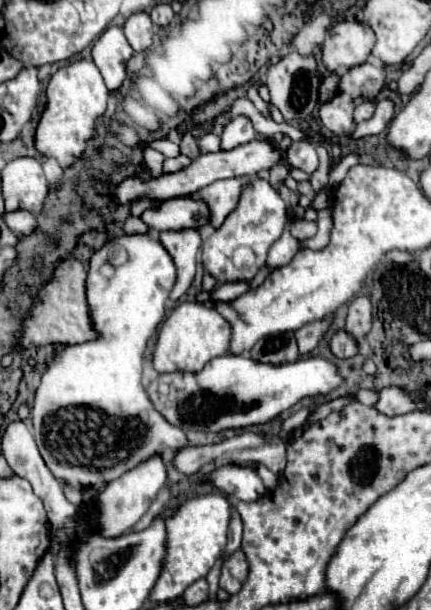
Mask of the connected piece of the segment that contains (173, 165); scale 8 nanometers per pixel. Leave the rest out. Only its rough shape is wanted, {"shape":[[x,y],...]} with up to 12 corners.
{"shape":[[183,154],[167,158],[163,172],[179,172],[191,160]]}

